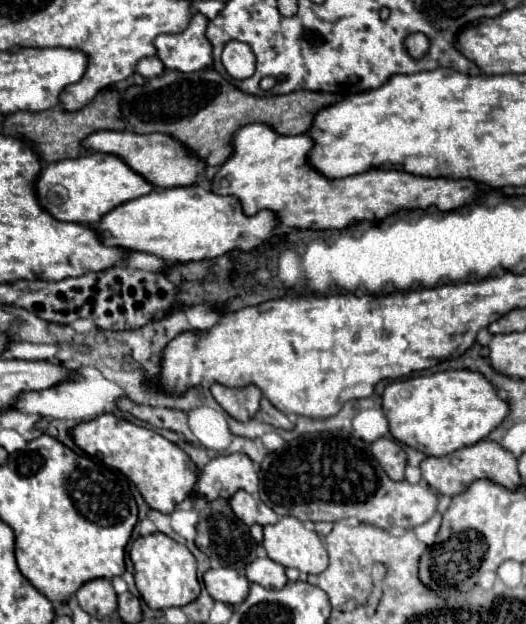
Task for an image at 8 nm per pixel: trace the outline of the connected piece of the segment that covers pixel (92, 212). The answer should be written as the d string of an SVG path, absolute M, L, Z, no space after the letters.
M87 154L75 160L61 160L53 164L45 164L39 180L37 180L37 194L41 204L57 218L63 222L81 222L95 226L111 208L117 208L119 204L127 200L135 200L139 196L145 196L147 192L153 192L151 184L143 180L137 172L131 172L119 156L111 154Z

